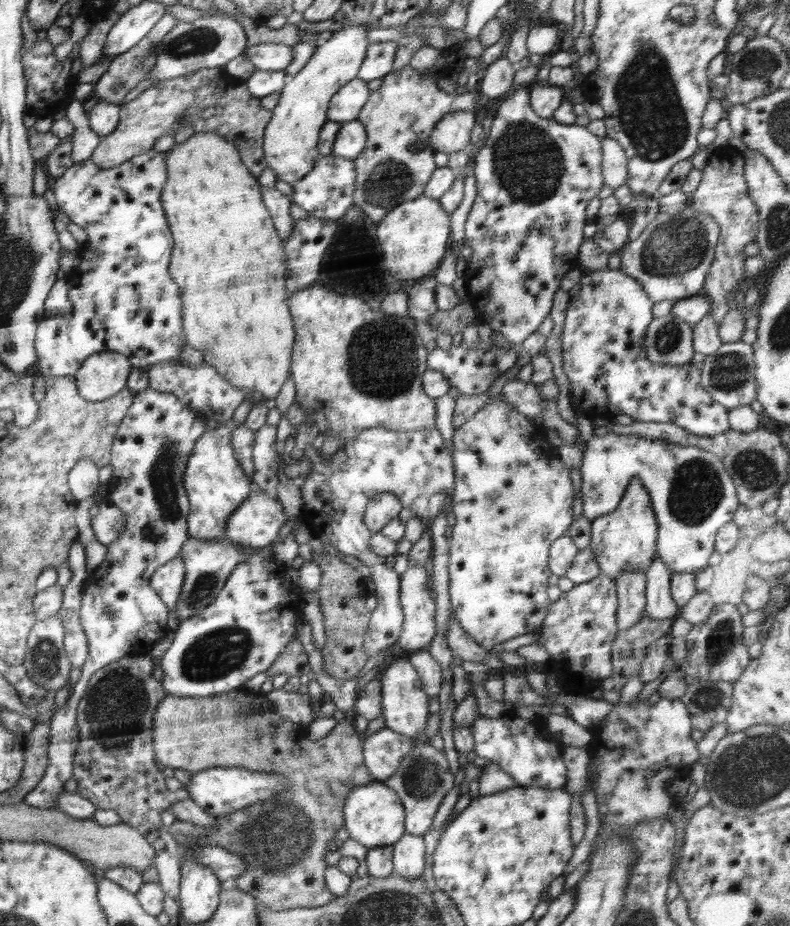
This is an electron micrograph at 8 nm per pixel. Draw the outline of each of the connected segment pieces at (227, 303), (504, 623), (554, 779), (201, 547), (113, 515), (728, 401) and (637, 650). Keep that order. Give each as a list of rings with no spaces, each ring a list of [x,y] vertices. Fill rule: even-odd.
[[[216,132],[194,133],[186,141],[174,145],[166,155],[166,166],[168,166],[168,176],[166,183],[164,183],[164,189],[162,189],[161,205],[174,240],[168,270],[172,279],[180,287],[182,329],[184,329],[186,344],[196,350],[202,350],[204,352],[203,364],[212,365],[224,379],[230,381],[234,386],[244,389],[249,397],[260,397],[265,400],[274,399],[280,393],[282,385],[286,383],[288,378],[291,378],[290,367],[292,367],[295,328],[291,312],[288,312],[288,304],[286,304],[288,296],[284,290],[287,272],[286,254],[283,243],[275,230],[274,222],[272,222],[272,216],[264,205],[260,193],[261,185],[258,183],[258,179],[248,172],[248,167],[243,163],[238,147]]]
[[[501,394],[491,402],[478,410],[476,414],[455,430],[452,438],[452,462],[455,469],[455,487],[451,496],[452,514],[456,522],[449,540],[448,550],[448,576],[449,576],[449,601],[454,618],[460,622],[465,633],[468,633],[482,648],[492,650],[492,647],[510,640],[514,637],[531,633],[536,627],[542,627],[544,617],[548,613],[550,602],[546,594],[548,577],[551,570],[548,568],[549,550],[552,544],[562,537],[573,522],[572,507],[575,498],[572,481],[569,478],[569,470],[560,461],[559,451],[547,439],[545,429],[536,426],[528,417],[521,414],[515,407],[501,398]]]
[[[513,713],[497,718],[480,716],[470,725],[474,737],[474,752],[480,758],[498,763],[504,771],[512,775],[516,786],[564,788],[568,772],[563,757],[561,742],[545,728],[545,720],[539,718],[522,719]]]
[[[189,536],[182,546],[179,556],[184,561],[185,577],[182,589],[180,589],[180,597],[174,605],[174,614],[176,614],[178,626],[182,620],[188,620],[188,618],[200,614],[216,598],[232,570],[236,569],[236,565],[240,565],[240,561],[246,559],[246,553],[237,549],[226,538],[217,542],[209,542],[198,541]]]
[[[101,501],[98,505],[98,514],[91,518],[92,530],[97,542],[108,548],[125,532],[126,515],[114,503]]]
[[[738,342],[723,343],[716,352],[705,356],[701,366],[700,384],[726,409],[750,405],[756,400],[756,379],[754,372],[754,351],[752,344]]]
[[[642,617],[638,622],[624,632],[618,631],[611,644],[612,678],[614,688],[620,692],[624,684],[630,680],[626,676],[626,668],[630,668],[632,660],[642,662],[647,655],[647,649],[655,640],[669,633],[673,619],[654,620],[654,618]]]

